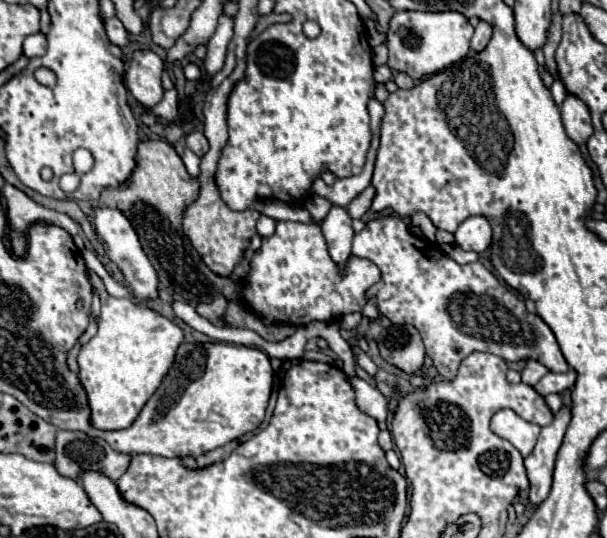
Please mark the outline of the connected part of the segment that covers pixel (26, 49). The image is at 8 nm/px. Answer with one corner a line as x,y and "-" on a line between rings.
41,32
31,34
31,36
25,38
25,42
23,42
23,54
25,54
27,58
41,56
41,54
45,52
45,46
47,46
47,40
45,40
45,36
43,36

